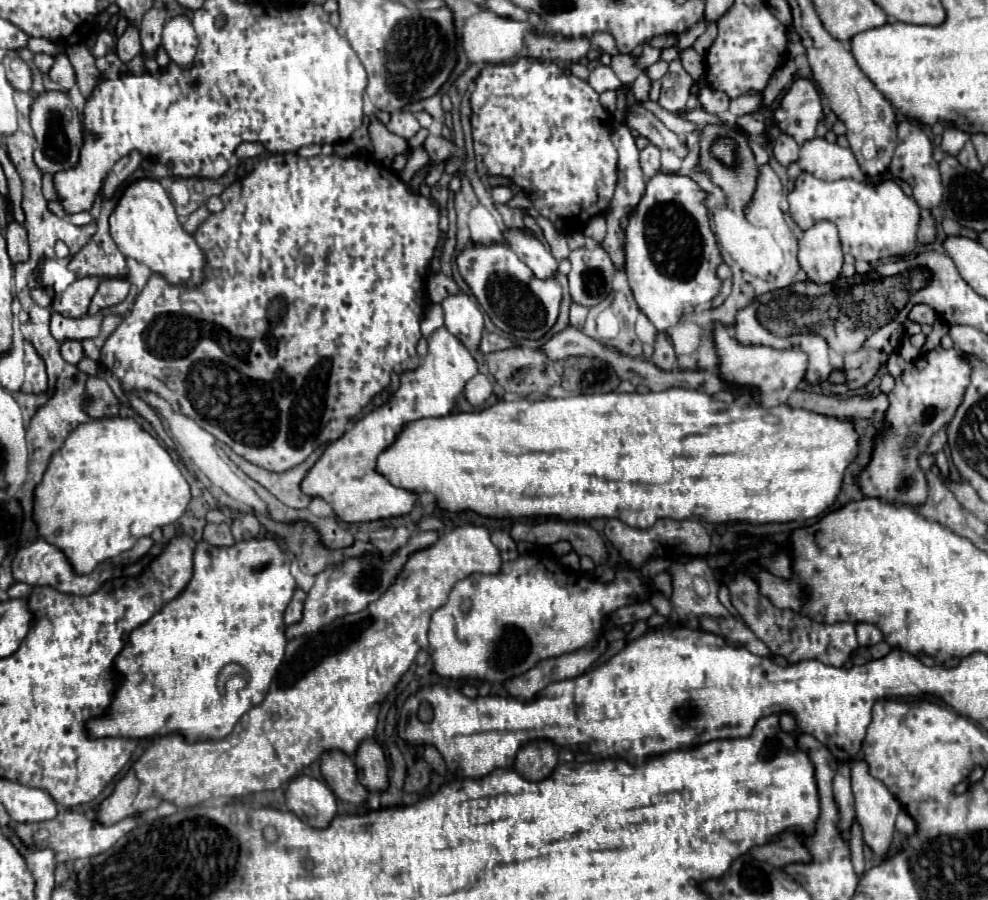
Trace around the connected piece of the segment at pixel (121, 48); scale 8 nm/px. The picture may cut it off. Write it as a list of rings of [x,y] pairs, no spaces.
[[[128,26],[126,32],[124,32],[124,36],[118,38],[118,42],[116,42],[116,54],[118,54],[118,58],[120,58],[122,62],[128,64],[134,56],[140,54],[140,50],[142,50],[142,46],[140,46],[138,28]]]

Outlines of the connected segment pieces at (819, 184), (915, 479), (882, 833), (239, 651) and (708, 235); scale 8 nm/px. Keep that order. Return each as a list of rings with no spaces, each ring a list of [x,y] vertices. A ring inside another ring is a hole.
[[[802,172],[798,180],[794,182],[794,190],[788,192],[788,204],[790,204],[790,216],[792,220],[802,228],[808,230],[820,220],[830,220],[838,226],[840,240],[842,240],[842,250],[846,254],[852,254],[856,260],[864,262],[878,262],[882,258],[892,258],[892,256],[908,256],[916,248],[916,232],[918,232],[918,222],[920,222],[920,206],[912,196],[906,196],[904,190],[894,182],[894,180],[882,180],[880,184],[868,184],[868,182],[856,182],[856,180],[818,180],[812,174]]]
[[[942,346],[922,354],[914,360],[900,378],[896,378],[894,390],[888,394],[888,410],[884,414],[886,428],[876,436],[872,460],[860,472],[856,486],[866,498],[878,498],[894,506],[922,506],[928,496],[926,472],[918,460],[926,452],[930,438],[948,426],[956,408],[962,402],[964,390],[970,384],[972,364],[962,358],[958,350],[944,350]]]
[[[852,760],[850,776],[852,776],[852,792],[854,792],[854,802],[856,802],[856,818],[864,830],[864,842],[874,850],[874,854],[884,856],[892,842],[894,822],[900,812],[900,802],[888,792],[888,788],[878,778],[870,776],[866,760]]]
[[[272,538],[242,540],[242,542],[236,542],[230,548],[212,546],[208,542],[198,542],[196,546],[198,546],[198,554],[194,550],[194,574],[192,574],[188,586],[172,602],[168,602],[158,614],[154,614],[144,626],[138,626],[136,630],[132,630],[126,646],[116,656],[116,666],[112,666],[112,670],[116,670],[116,674],[120,674],[120,690],[116,690],[116,698],[112,698],[112,710],[108,710],[108,714],[104,714],[104,718],[92,718],[92,722],[88,722],[88,734],[92,734],[92,738],[140,738],[140,740],[144,740],[144,738],[152,738],[152,736],[184,734],[186,742],[202,742],[202,740],[208,740],[208,738],[220,740],[220,738],[226,738],[232,732],[234,724],[240,720],[240,716],[244,712],[248,712],[252,706],[258,706],[264,700],[264,696],[268,692],[268,686],[270,686],[270,682],[272,682],[272,678],[274,678],[274,674],[276,674],[276,670],[278,670],[278,666],[284,658],[284,648],[286,648],[286,636],[284,636],[284,628],[282,628],[282,614],[284,614],[284,610],[286,610],[288,602],[292,600],[294,590],[296,590],[296,582],[290,574],[290,558],[288,558],[286,550],[282,550],[278,540],[272,540]],[[232,662],[240,664],[248,672],[248,678],[246,679],[242,675],[231,677],[225,684],[225,696],[222,696],[218,692],[216,680],[218,680],[220,670],[226,664],[232,664]],[[236,686],[242,686],[242,688],[234,696],[228,696],[228,690],[236,690]]]
[[[660,170],[656,176],[652,176],[646,182],[646,192],[644,192],[642,200],[638,202],[636,210],[630,214],[630,222],[626,226],[624,250],[626,250],[628,282],[634,292],[634,300],[638,304],[638,308],[650,318],[650,322],[658,330],[658,336],[654,342],[652,364],[666,372],[676,368],[676,352],[668,338],[668,328],[678,324],[686,304],[708,306],[712,302],[712,298],[722,288],[722,280],[716,274],[716,268],[722,264],[722,254],[718,250],[716,236],[710,230],[708,208],[704,206],[706,198],[708,198],[708,194],[690,176],[680,176],[680,174]]]

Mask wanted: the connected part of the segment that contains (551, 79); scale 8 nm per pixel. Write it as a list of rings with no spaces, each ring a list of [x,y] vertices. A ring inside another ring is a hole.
[[[520,58],[520,60],[512,62],[512,64],[488,64],[480,72],[480,76],[476,78],[476,90],[472,92],[470,102],[472,102],[472,136],[474,136],[474,152],[476,152],[476,170],[478,170],[478,174],[510,176],[516,186],[526,190],[526,194],[532,200],[532,206],[544,218],[548,218],[556,226],[558,232],[562,232],[566,236],[582,232],[584,224],[592,216],[598,216],[598,214],[606,212],[606,208],[608,208],[608,204],[612,200],[614,188],[616,188],[618,154],[616,154],[616,148],[614,148],[614,144],[610,140],[610,114],[598,102],[598,94],[592,90],[592,86],[588,82],[584,82],[584,80],[580,80],[576,76],[566,76],[562,72],[562,68],[556,66],[556,64],[542,64],[542,62],[532,60],[532,58]]]

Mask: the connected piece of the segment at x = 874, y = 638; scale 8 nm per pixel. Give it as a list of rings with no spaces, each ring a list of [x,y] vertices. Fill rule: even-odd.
[[[866,622],[856,624],[856,636],[858,636],[858,644],[860,644],[860,646],[878,644],[878,642],[882,640],[880,630],[878,630],[874,624],[866,624]]]

